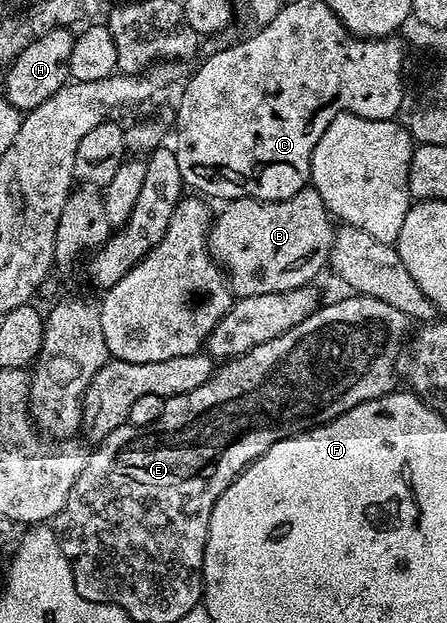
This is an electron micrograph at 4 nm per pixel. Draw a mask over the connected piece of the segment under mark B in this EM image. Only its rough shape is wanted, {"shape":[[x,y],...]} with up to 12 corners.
{"shape":[[314,188],[238,197],[208,251],[237,298],[312,285],[333,218]]}

